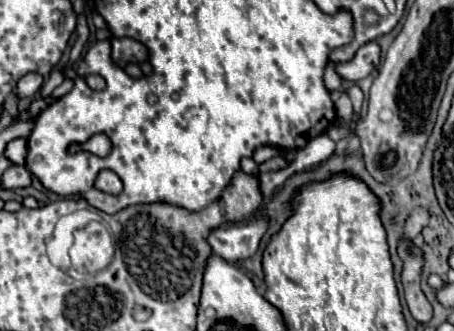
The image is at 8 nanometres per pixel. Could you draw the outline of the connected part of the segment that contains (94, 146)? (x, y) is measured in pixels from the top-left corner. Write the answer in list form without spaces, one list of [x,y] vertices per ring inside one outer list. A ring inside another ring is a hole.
[[[97,134],[91,137],[89,141],[84,144],[72,144],[69,147],[71,153],[77,151],[89,151],[90,153],[96,154],[99,157],[106,157],[110,150],[112,144],[110,139],[105,134]]]

